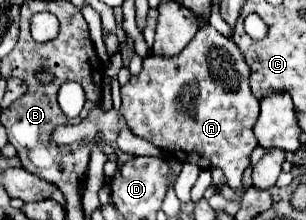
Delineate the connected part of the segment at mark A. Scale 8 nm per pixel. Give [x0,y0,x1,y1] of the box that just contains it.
[120,25,260,189]

